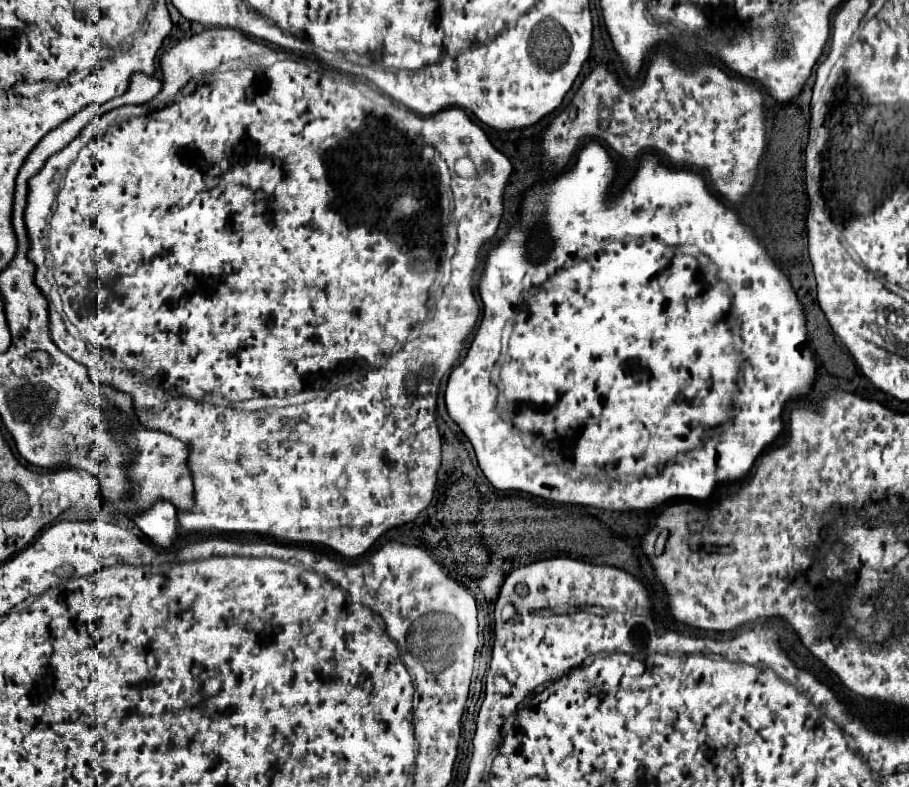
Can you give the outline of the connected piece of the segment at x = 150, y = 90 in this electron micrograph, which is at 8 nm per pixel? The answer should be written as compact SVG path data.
M132 74L130 76L130 84L126 94L118 96L118 102L122 102L122 106L126 104L144 104L150 102L162 88L162 82L154 76L146 76L146 74Z

